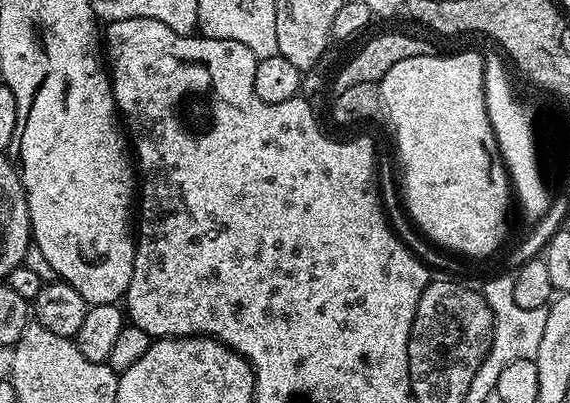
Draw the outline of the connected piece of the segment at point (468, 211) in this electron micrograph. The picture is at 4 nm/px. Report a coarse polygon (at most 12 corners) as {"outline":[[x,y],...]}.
{"outline":[[482,55],[383,76],[405,206],[431,241],[485,258],[511,183]]}

